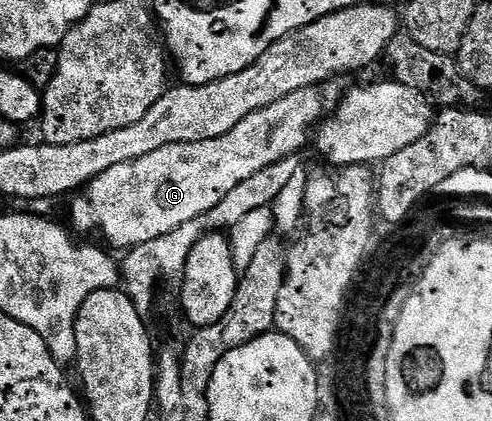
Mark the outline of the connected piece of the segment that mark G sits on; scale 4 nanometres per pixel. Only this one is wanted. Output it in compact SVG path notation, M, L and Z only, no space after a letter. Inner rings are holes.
M330 79L318 85L303 87L303 91L295 91L287 95L287 99L279 99L279 103L271 103L271 107L263 107L247 115L243 123L231 127L231 131L219 139L203 139L199 143L171 143L167 147L159 147L159 151L151 151L151 155L143 155L127 163L115 163L115 167L103 171L103 175L90 181L72 198L73 206L69 209L69 217L74 225L72 228L78 234L93 233L98 229L114 245L112 248L120 251L131 250L136 245L167 235L183 223L217 207L244 180L280 160L298 156L308 141L310 144L321 122L341 104L341 83L340 80Z

